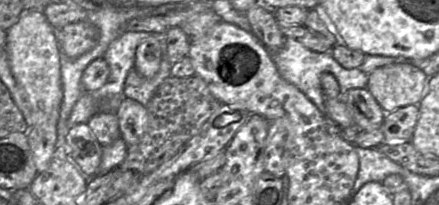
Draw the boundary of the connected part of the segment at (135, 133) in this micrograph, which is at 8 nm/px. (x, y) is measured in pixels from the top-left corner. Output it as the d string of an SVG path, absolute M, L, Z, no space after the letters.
M124 98L116 111L116 116L120 137L123 138L127 147L137 144L148 121L146 107L134 99Z

